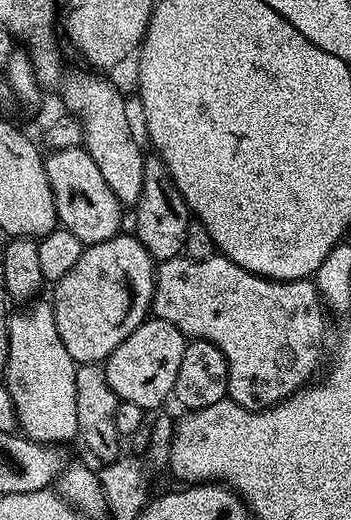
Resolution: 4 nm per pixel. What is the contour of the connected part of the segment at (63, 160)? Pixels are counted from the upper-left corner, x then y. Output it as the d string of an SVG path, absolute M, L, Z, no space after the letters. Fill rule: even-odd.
M86 148L54 150L50 155L44 159L43 165L53 190L61 227L73 233L85 246L100 244L120 235L124 205L119 203L113 190L109 190L109 182L105 182L101 170L97 170L97 162L93 162Z

